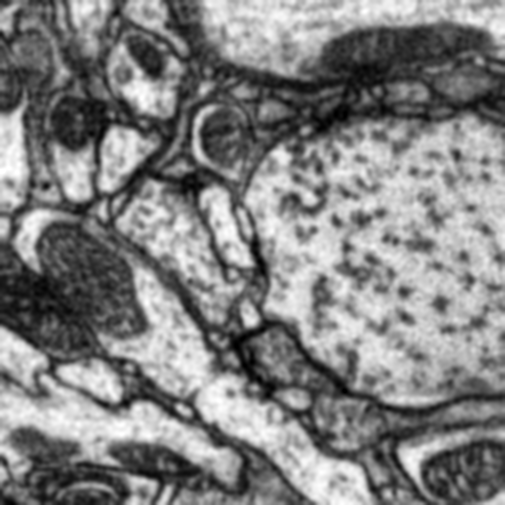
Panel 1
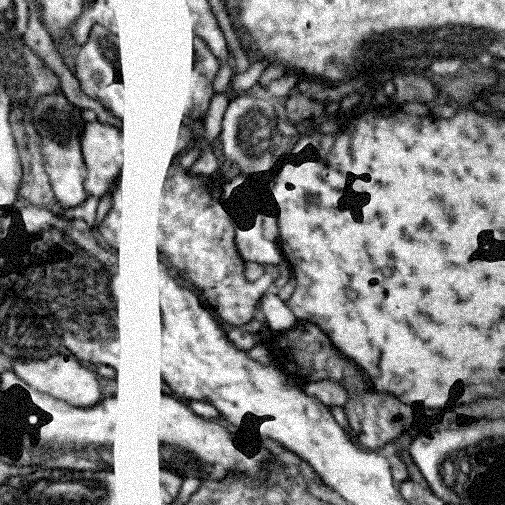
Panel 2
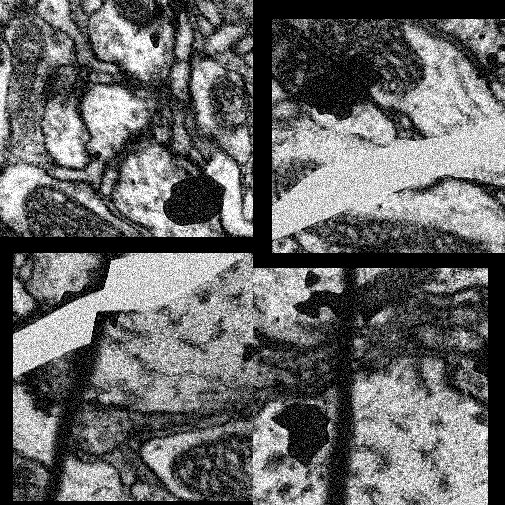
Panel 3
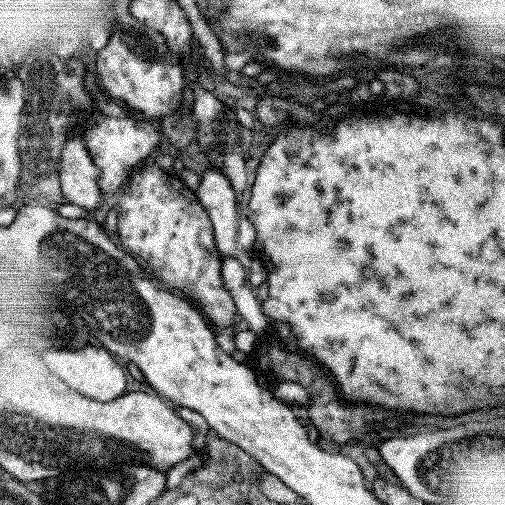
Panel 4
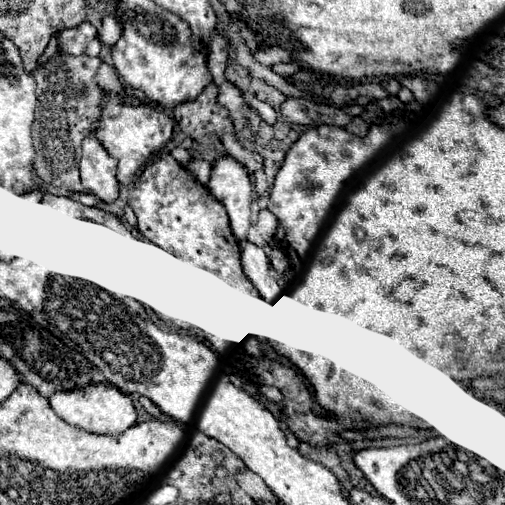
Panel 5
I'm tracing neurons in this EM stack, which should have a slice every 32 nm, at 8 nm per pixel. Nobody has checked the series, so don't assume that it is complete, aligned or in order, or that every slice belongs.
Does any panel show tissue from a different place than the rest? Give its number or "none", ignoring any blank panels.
none

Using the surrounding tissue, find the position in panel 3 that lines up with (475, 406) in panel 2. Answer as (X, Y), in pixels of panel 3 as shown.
(216, 410)

